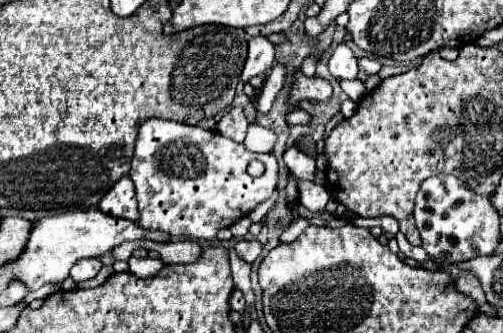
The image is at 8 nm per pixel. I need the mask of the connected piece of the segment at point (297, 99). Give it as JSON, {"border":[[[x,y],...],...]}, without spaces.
{"border":[[[303,71],[295,73],[295,83],[289,91],[289,109],[297,109],[305,99],[315,99],[315,101],[329,101],[333,93],[333,87],[327,79],[321,79],[317,75],[313,77],[305,77]]]}

